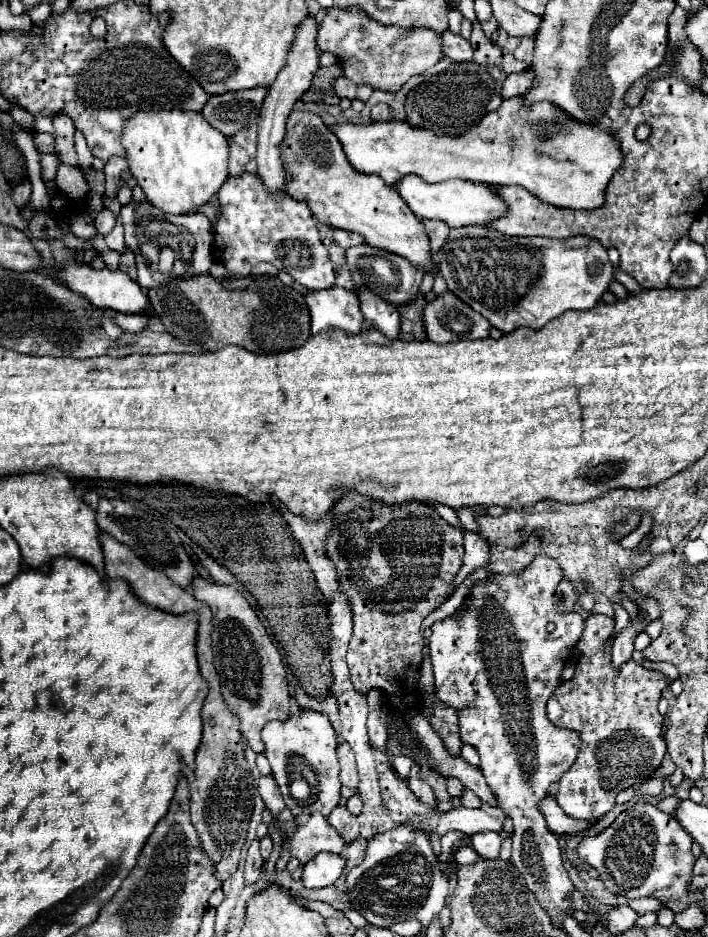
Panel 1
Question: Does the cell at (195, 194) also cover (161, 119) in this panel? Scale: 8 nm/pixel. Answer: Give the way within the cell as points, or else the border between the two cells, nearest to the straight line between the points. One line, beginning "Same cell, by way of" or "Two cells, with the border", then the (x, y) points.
Same cell, by way of (189, 167)

